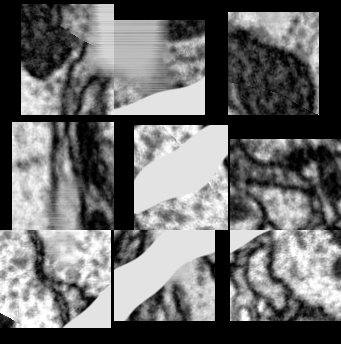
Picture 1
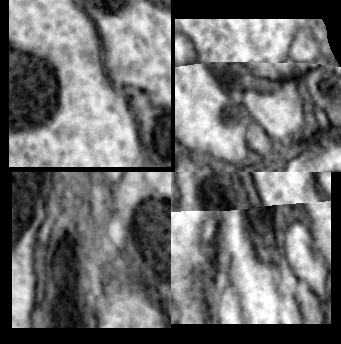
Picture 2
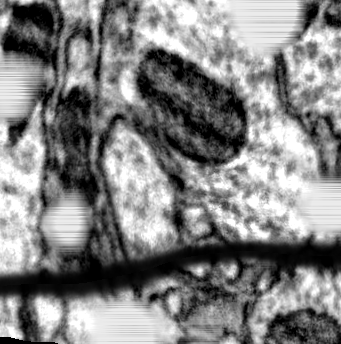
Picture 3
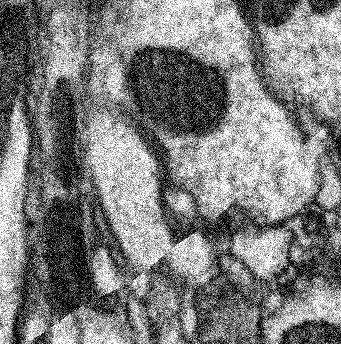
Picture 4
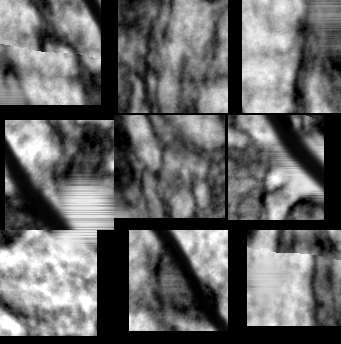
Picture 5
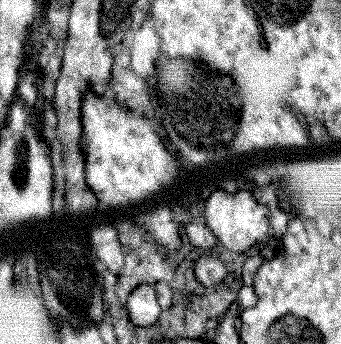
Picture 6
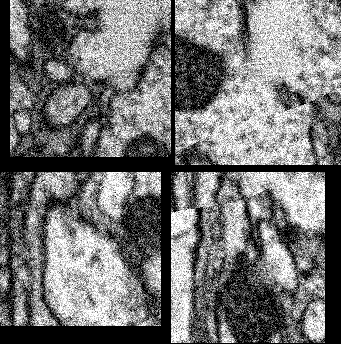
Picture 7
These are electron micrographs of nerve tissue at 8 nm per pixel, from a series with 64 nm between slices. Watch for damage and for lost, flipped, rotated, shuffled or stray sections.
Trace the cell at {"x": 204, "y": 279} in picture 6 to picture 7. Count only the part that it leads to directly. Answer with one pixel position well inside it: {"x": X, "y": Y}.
{"x": 67, "y": 102}

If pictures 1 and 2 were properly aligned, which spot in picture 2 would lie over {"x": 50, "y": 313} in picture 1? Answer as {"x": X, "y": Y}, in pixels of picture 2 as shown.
{"x": 123, "y": 118}

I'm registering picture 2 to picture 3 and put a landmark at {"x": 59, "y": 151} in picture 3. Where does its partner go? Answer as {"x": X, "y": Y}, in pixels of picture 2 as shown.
{"x": 48, "y": 285}

